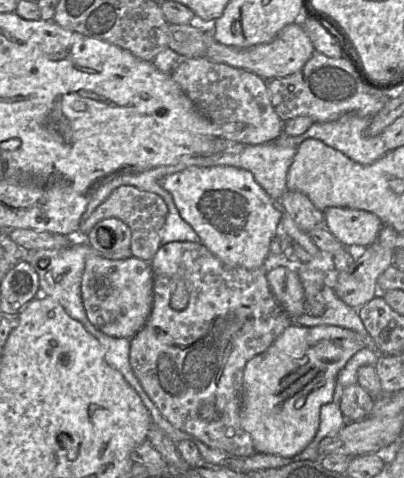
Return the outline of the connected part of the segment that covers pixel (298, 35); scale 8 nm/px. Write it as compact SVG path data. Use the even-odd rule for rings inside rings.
M300 22L285 26L272 41L249 48L226 46L216 41L212 33L206 32L205 42L208 46L205 58L208 60L253 72L266 81L296 73L316 52Z

